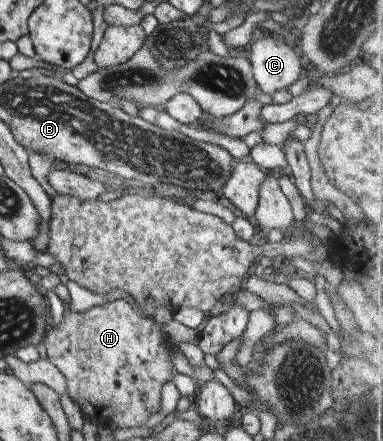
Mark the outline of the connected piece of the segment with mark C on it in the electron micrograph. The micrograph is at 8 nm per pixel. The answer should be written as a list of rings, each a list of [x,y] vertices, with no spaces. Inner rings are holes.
[[[264,32],[250,42],[248,59],[259,90],[270,96],[278,90],[287,91],[303,73],[295,45],[277,41]]]

